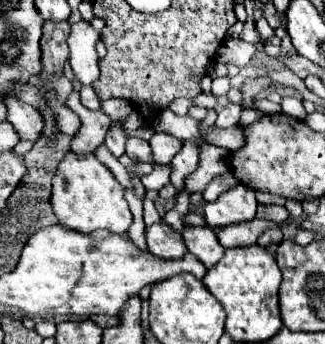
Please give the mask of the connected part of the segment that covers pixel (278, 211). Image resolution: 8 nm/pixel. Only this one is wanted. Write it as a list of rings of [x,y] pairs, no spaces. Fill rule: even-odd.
[[[259,204],[255,218],[263,218],[263,220],[283,224],[287,220],[287,210],[283,206],[263,206],[263,204]]]

